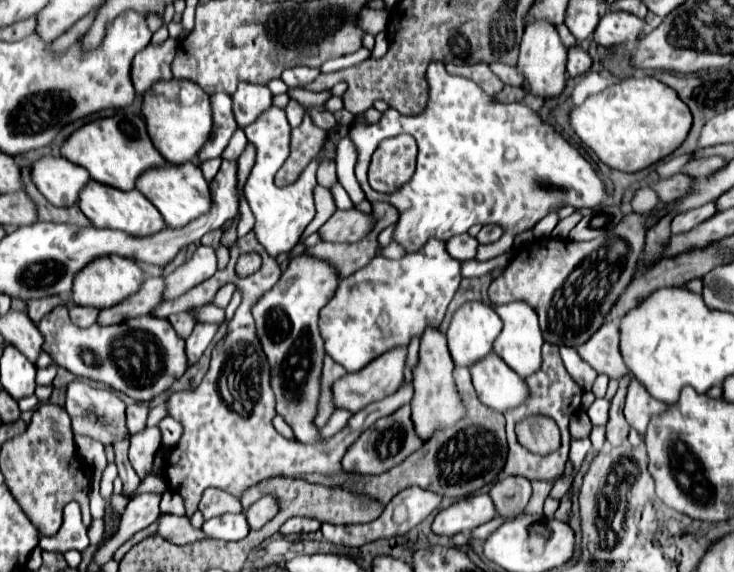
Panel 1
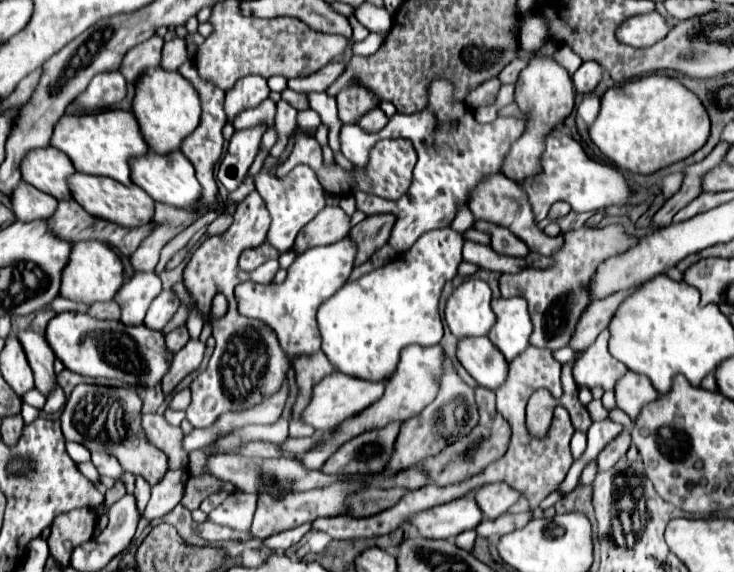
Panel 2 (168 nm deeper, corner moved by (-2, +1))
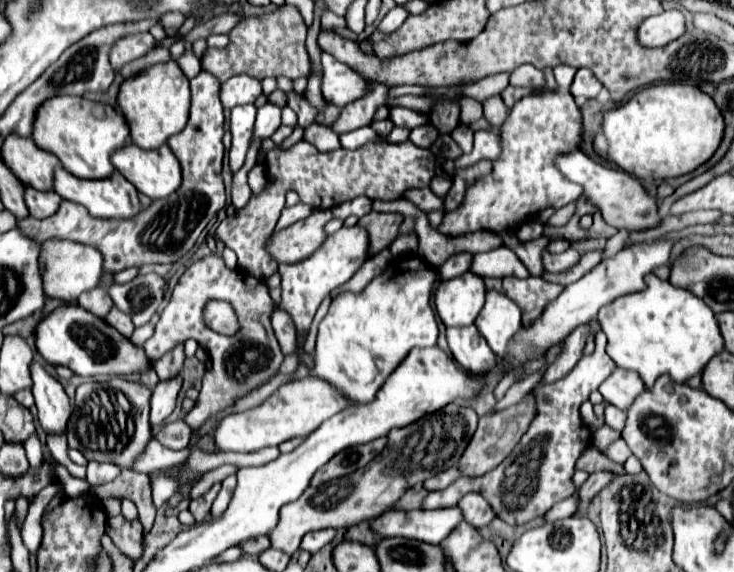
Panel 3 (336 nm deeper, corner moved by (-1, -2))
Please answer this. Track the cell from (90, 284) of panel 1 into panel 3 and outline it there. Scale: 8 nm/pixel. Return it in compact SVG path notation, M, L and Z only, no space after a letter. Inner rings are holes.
M47 239L45 243L41 243L41 277L45 279L45 295L47 297L57 297L65 303L75 303L83 291L89 291L99 285L101 275L103 275L103 257L95 247L67 241L67 239Z

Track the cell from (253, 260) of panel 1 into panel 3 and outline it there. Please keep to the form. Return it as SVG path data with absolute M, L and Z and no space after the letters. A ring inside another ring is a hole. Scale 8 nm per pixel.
M299 141L291 149L271 149L265 167L265 189L259 195L251 195L247 205L237 209L231 217L225 217L215 231L217 237L235 251L239 269L261 281L267 281L277 271L277 263L265 251L265 243L275 229L281 209L285 206L285 193L289 189L297 191L301 203L315 209L333 209L359 195L367 195L369 199L393 201L399 199L401 193L407 189L429 187L435 175L435 157L429 149L415 147L411 141L365 143L365 147L359 147L355 151L335 149L329 153L321 153L315 145Z

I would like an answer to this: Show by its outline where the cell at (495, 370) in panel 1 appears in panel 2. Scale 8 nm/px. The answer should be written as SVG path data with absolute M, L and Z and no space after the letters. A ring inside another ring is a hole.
M486 336L462 338L456 352L460 364L484 388L498 390L508 376L508 362Z

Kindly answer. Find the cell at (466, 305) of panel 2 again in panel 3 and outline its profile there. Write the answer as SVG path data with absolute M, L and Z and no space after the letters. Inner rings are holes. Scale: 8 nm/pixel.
M471 271L441 281L435 289L435 309L447 327L473 325L485 303L483 277Z

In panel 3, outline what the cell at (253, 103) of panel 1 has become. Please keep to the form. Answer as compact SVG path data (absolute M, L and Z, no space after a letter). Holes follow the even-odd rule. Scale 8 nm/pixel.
M235 75L233 79L221 83L221 103L227 109L255 103L261 93L261 83L249 75Z

